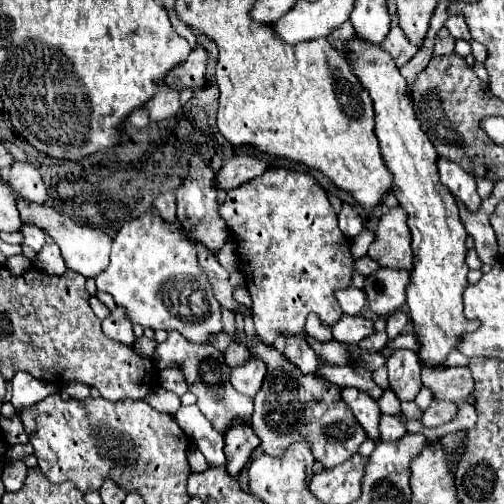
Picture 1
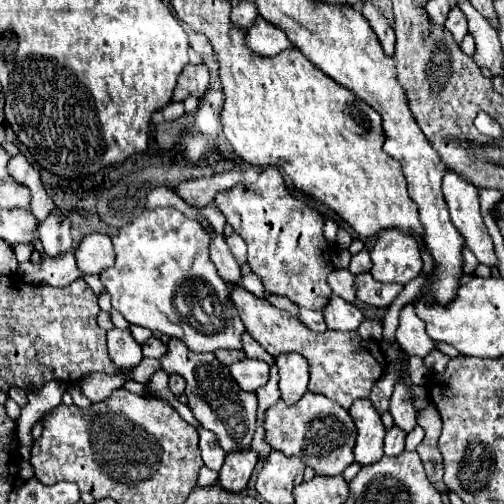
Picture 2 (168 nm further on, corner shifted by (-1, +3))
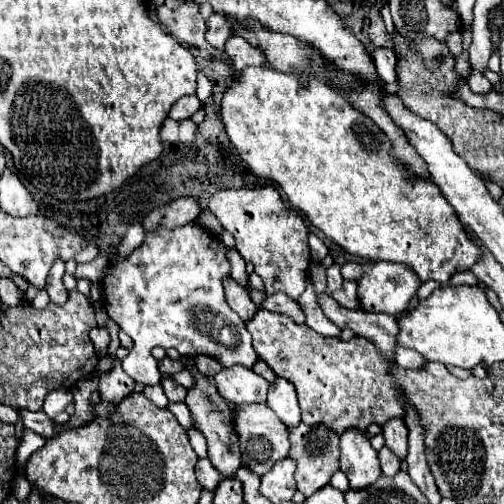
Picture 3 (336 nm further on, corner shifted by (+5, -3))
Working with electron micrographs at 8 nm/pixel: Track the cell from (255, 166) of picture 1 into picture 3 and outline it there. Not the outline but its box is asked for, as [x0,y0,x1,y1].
[144,196,200,232]

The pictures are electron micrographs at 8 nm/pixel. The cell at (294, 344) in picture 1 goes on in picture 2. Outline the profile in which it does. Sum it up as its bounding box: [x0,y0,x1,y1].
[278,352,308,406]

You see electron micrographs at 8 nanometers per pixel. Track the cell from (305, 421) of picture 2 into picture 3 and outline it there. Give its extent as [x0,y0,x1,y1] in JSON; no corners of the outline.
[288,422,340,496]

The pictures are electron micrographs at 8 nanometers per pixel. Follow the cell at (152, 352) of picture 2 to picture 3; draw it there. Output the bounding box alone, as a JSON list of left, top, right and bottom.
[158,358,184,374]

